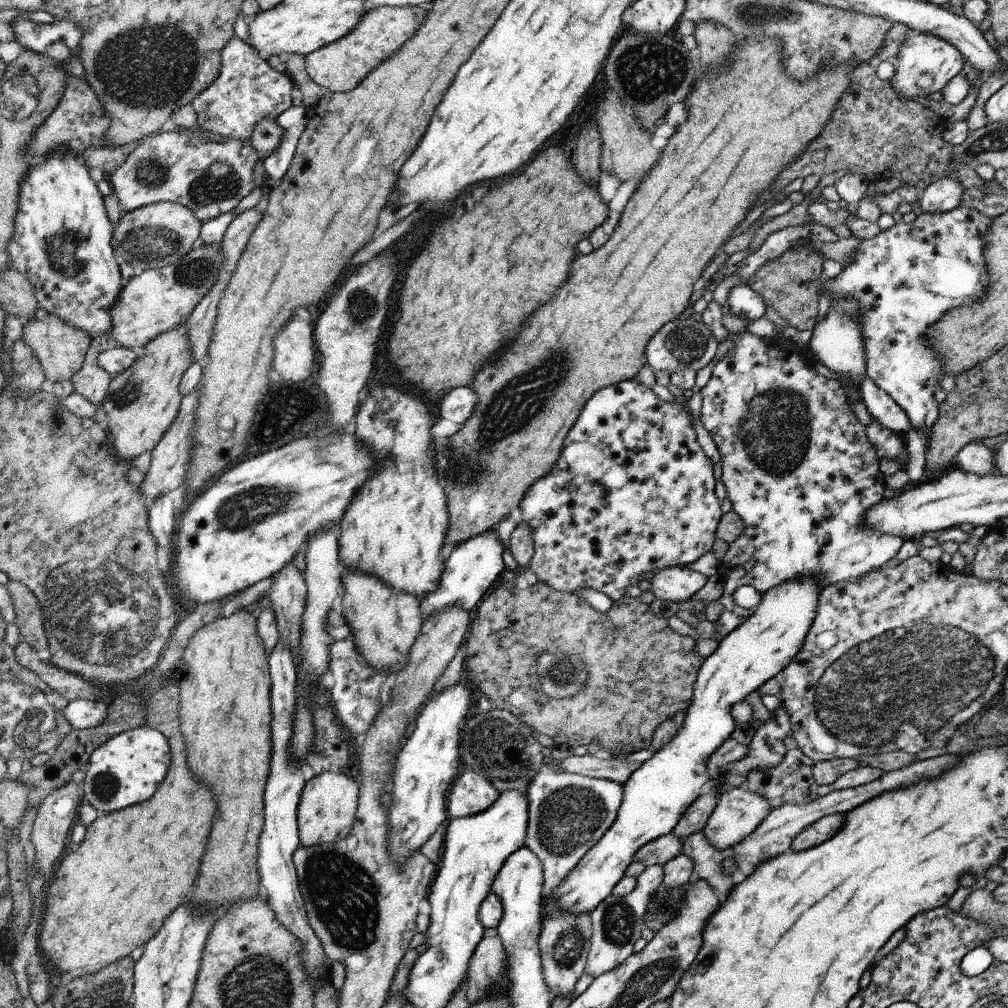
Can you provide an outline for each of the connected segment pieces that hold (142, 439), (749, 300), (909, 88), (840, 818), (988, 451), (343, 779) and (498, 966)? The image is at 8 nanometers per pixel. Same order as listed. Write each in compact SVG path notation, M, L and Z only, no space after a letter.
M183 326L157 336L148 343L146 352L128 370L113 376L110 390L101 404L106 412L105 422L112 433L116 454L124 460L134 460L142 453L152 452L167 434L182 406L183 398L178 386L194 360Z
M749 284L734 286L730 290L728 308L732 315L747 322L758 320L766 312L762 296L754 292Z
M916 34L905 40L900 46L898 54L892 60L896 67L891 78L891 88L898 99L917 98L922 100L924 94L940 92L944 86L956 75L960 75L967 70L965 57L963 54L944 38L938 38L934 34Z
M844 813L826 815L804 828L792 842L790 852L804 852L809 848L816 848L826 840L832 838L844 824Z
M981 441L967 444L956 454L954 467L958 471L990 476L996 471L994 466L995 449L984 446Z
M324 772L308 780L300 799L298 814L300 844L310 848L316 844L326 845L346 838L356 822L354 816L356 806L358 806L358 784L346 774Z
M487 928L469 962L466 994L471 1002L490 994L504 994L504 968L507 960L496 928Z

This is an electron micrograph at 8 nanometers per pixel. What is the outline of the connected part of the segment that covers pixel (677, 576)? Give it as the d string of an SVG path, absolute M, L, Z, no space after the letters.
M675 566L665 568L658 574L654 573L654 576L650 579L650 591L658 599L676 603L686 602L706 582L708 582L707 576L690 570L690 568Z

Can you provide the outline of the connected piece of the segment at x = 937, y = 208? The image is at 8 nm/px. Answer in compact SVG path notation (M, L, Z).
M952 177L932 182L922 192L920 208L924 214L946 214L960 205L964 190Z

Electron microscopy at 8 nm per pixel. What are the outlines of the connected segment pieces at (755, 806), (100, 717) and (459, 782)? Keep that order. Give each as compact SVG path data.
M741 786L730 789L724 794L721 794L718 799L718 804L714 808L714 812L710 814L706 826L702 828L702 834L706 836L706 840L724 854L728 854L731 848L736 844L740 844L746 836L752 834L752 831L764 820L772 810L770 802L766 798L762 798L760 794L748 792Z
M78 699L70 701L62 711L73 729L82 730L102 726L102 722L108 718L108 709L101 700Z
M463 767L447 794L446 808L449 819L466 818L488 810L500 793L488 778Z

